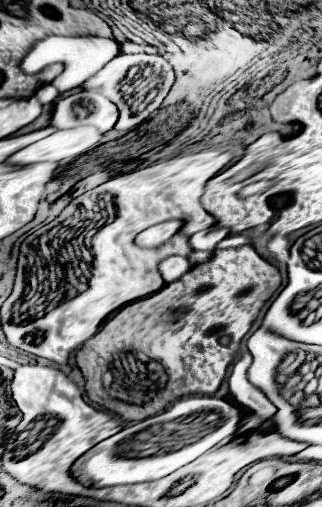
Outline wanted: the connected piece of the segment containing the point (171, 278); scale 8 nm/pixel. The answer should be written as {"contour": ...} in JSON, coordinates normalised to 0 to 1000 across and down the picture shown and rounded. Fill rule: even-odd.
{"contour":[[[553,503],[516,507],[509,515],[491,519],[491,535],[497,535],[497,542],[503,542],[503,550],[509,550],[516,562],[553,554],[584,535],[584,527],[590,527],[584,511],[578,507],[553,507]]]}

